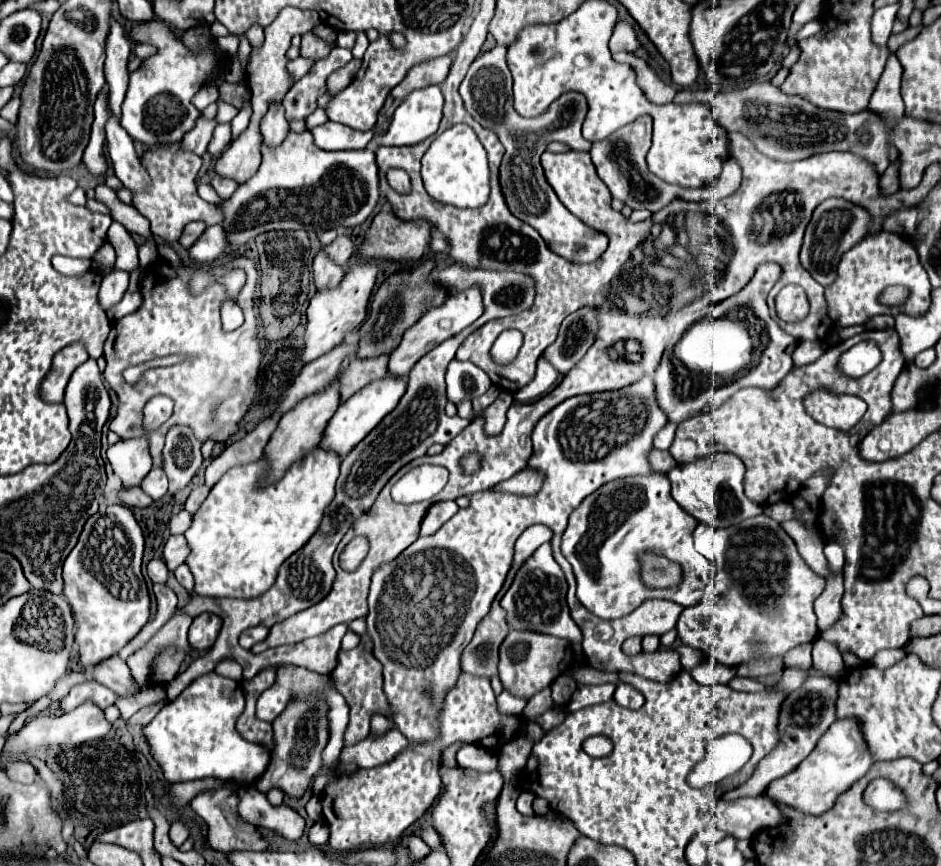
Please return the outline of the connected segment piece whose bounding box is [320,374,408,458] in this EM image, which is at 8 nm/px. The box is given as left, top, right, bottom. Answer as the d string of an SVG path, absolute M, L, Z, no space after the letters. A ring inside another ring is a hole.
M386 374L384 378L364 386L364 390L358 390L350 400L340 404L340 408L336 410L336 414L328 422L328 428L324 432L320 446L324 446L326 450L334 450L336 454L340 454L344 458L388 412L394 410L394 406L398 404L402 394L406 392L406 382L408 382L406 376Z

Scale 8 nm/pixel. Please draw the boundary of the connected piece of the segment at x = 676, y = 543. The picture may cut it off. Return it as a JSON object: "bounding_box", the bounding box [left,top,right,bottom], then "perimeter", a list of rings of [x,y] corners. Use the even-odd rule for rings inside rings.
{"bounding_box":[562,474,710,620],"perimeter":[[[666,474],[620,478],[620,482],[600,486],[596,494],[590,494],[572,512],[562,538],[562,552],[574,568],[578,582],[576,596],[582,606],[604,620],[616,620],[630,614],[650,598],[670,600],[680,606],[698,604],[706,584],[710,582],[710,562],[694,550],[692,532],[696,526],[692,526],[692,522],[696,520],[670,496]],[[644,550],[652,550],[680,562],[684,570],[682,582],[666,590],[646,588],[640,580],[638,564],[638,554]]]}

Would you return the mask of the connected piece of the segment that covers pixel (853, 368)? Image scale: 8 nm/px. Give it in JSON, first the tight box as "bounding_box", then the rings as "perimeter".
{"bounding_box":[836,342,882,380],"perimeter":[[[860,342],[840,356],[836,370],[846,378],[856,380],[856,378],[862,378],[864,374],[868,374],[870,370],[874,370],[880,364],[880,360],[882,360],[882,354],[876,344]]]}

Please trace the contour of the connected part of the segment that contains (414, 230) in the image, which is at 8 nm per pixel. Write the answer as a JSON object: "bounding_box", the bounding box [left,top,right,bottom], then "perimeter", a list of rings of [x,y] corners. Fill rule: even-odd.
{"bounding_box":[362,212,430,260],"perimeter":[[[378,212],[366,232],[362,254],[366,258],[420,260],[430,244],[430,230],[430,222],[402,222],[392,212]]]}

